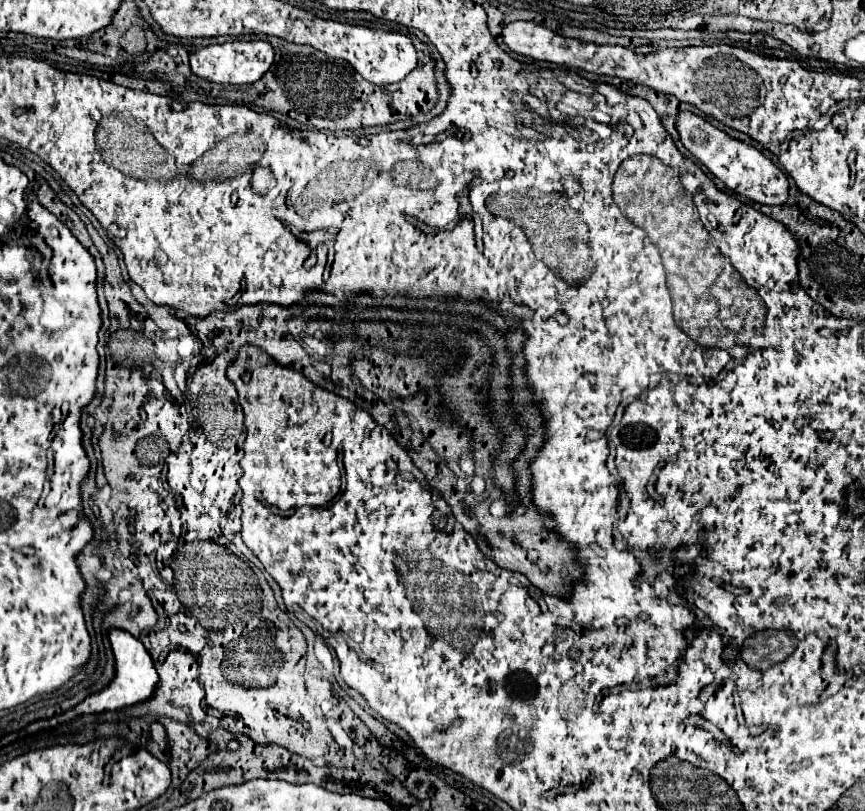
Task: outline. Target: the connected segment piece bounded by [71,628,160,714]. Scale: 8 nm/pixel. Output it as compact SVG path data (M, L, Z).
M118 628L110 630L110 642L112 642L112 650L114 650L114 658L116 658L116 676L112 680L112 684L98 692L88 696L75 708L71 710L82 710L82 714L86 712L106 712L106 710L122 710L128 706L136 706L136 704L144 704L150 698L154 698L156 688L158 688L158 672L154 668L154 660L152 656L146 652L146 648L142 646L140 640L136 640L132 634L122 632Z

